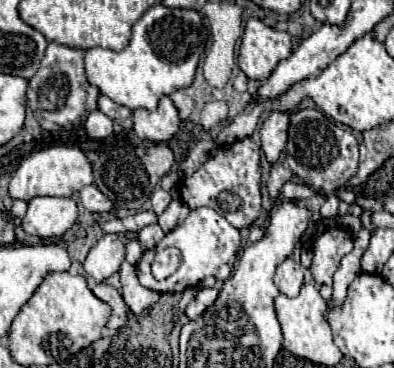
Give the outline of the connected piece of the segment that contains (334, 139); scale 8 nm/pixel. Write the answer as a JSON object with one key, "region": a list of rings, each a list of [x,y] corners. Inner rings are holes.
{"region":[[[298,110],[298,112],[292,112],[290,116],[288,146],[282,152],[282,158],[276,164],[272,164],[266,188],[274,202],[280,196],[282,186],[292,176],[300,176],[304,184],[318,190],[322,196],[328,196],[336,188],[344,186],[346,180],[356,174],[356,170],[358,170],[358,142],[352,136],[352,130],[338,122],[330,122],[320,110],[318,112]],[[318,114],[320,114],[320,120],[318,120]]]}

